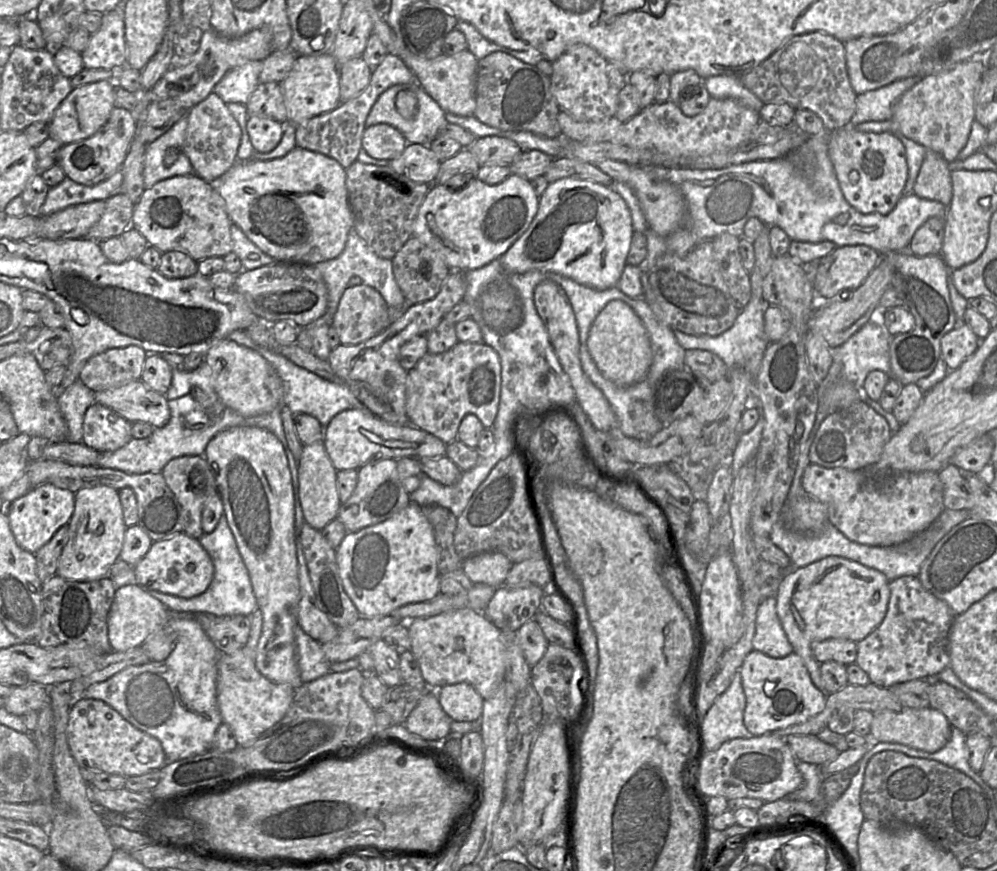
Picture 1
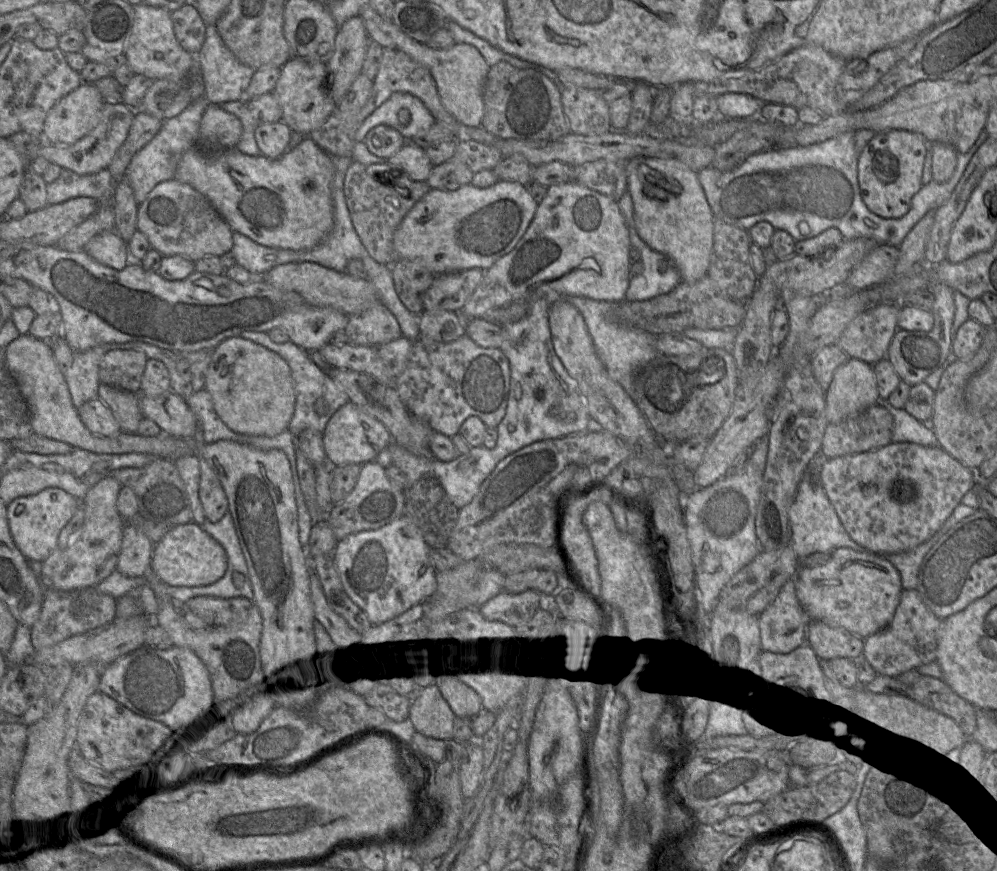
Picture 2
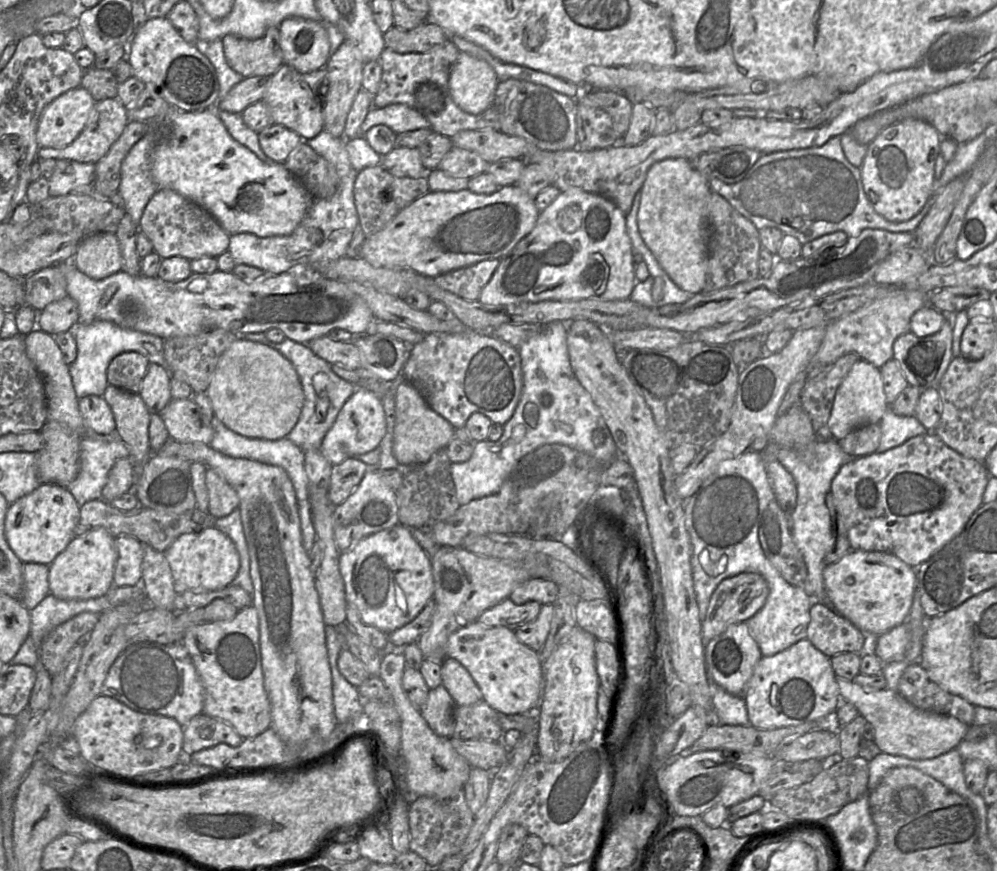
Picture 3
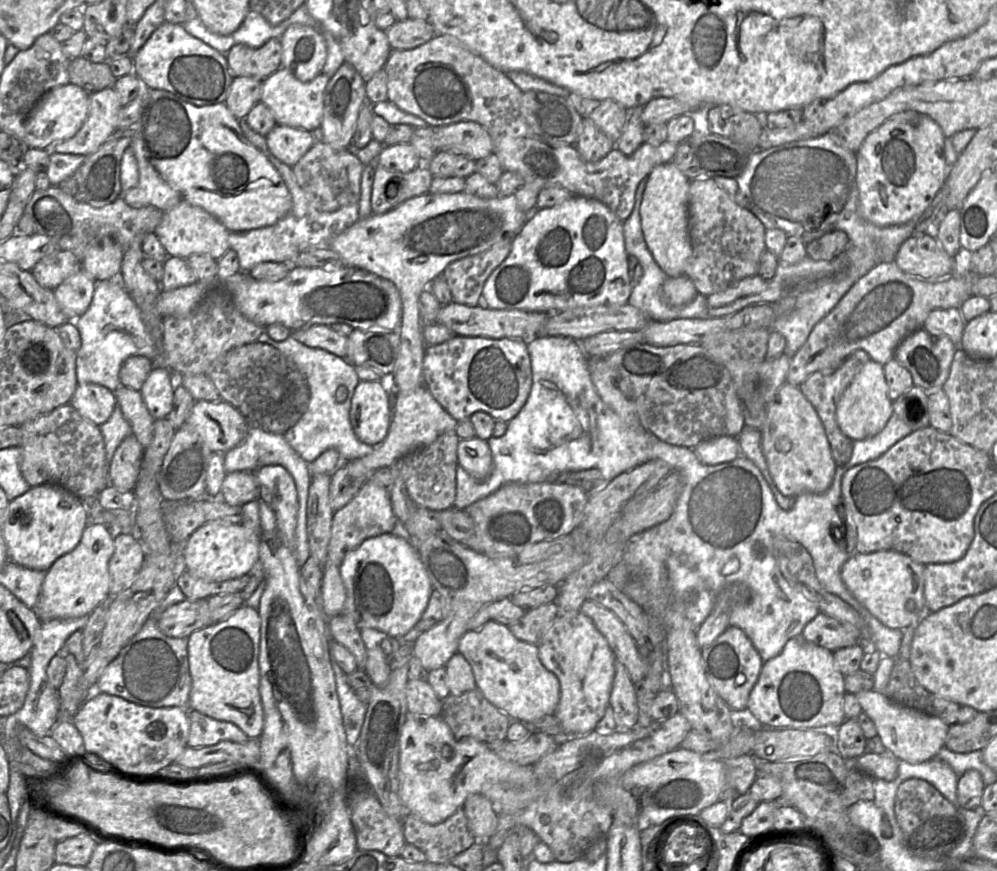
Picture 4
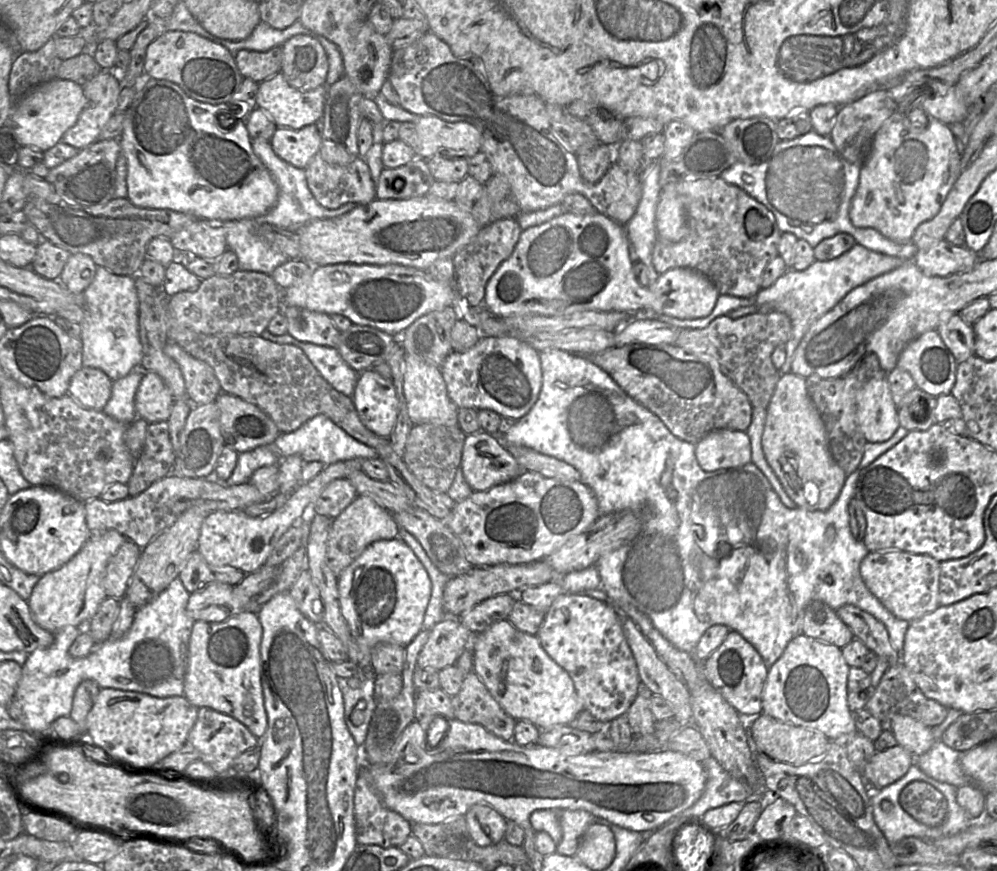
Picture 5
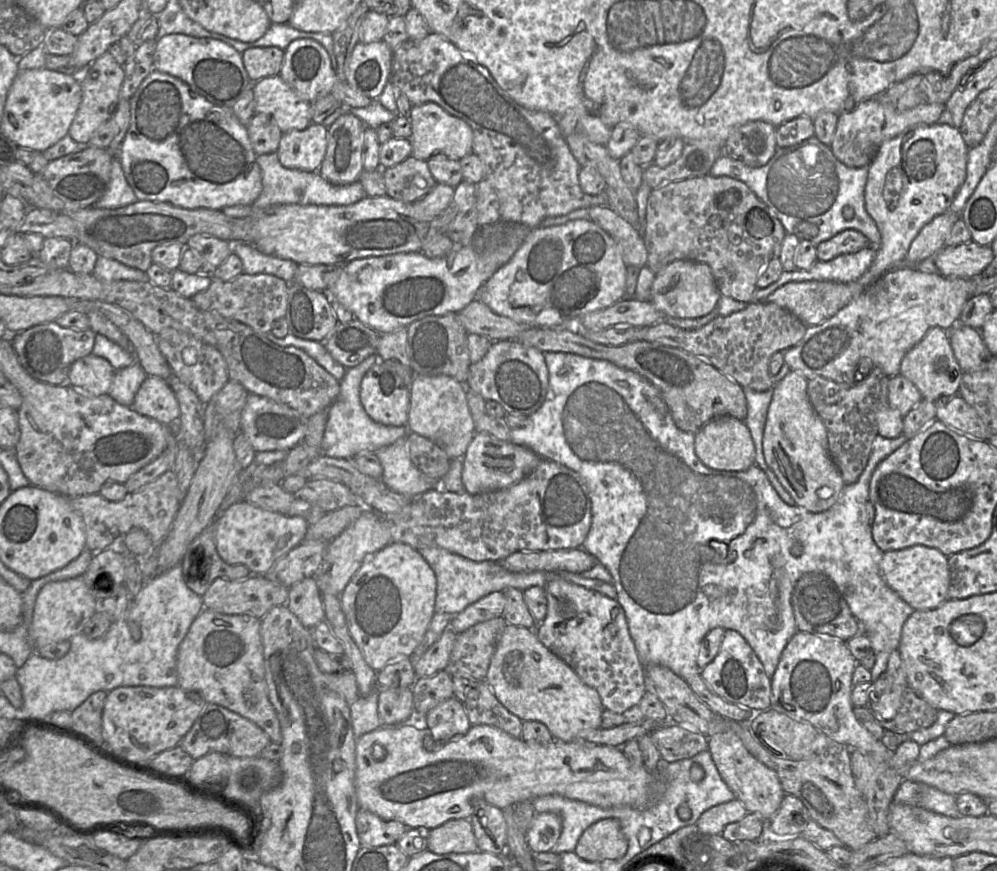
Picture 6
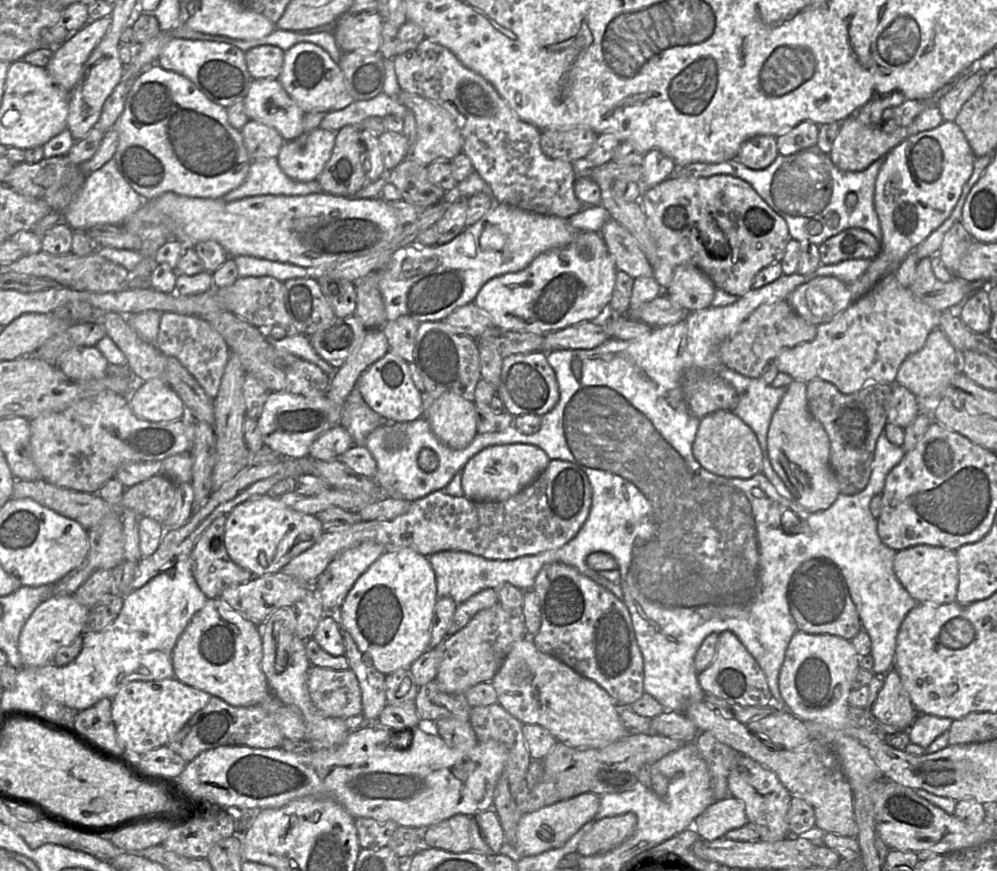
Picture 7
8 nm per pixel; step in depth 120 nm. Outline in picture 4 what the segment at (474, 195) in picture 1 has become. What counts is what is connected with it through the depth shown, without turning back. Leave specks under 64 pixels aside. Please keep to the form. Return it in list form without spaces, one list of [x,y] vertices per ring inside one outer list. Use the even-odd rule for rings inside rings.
[[[464,191],[455,194],[431,194],[430,192],[406,200],[392,210],[358,219],[349,228],[334,237],[328,244],[343,260],[343,265],[360,268],[390,280],[399,290],[402,300],[402,319],[398,329],[399,354],[389,383],[397,391],[409,391],[422,384],[422,367],[426,349],[418,316],[419,295],[430,289],[431,282],[440,276],[452,262],[488,250],[504,239],[514,239],[527,222],[526,212],[521,210],[514,196],[480,198]]]

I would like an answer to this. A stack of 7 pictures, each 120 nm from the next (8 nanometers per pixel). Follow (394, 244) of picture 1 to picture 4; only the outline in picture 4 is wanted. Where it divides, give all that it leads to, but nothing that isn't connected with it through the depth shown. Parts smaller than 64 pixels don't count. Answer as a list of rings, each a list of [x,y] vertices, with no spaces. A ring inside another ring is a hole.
[[[427,164],[407,173],[377,166],[371,191],[372,214],[384,214],[406,200],[428,193],[433,178]]]

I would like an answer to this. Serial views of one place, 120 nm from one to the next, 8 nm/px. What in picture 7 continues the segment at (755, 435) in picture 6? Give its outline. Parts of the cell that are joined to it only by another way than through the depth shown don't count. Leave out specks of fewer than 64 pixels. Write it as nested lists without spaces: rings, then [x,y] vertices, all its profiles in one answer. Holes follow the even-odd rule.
[[[721,366],[718,369],[718,373],[723,379],[729,382],[738,393],[739,402],[737,407],[732,412],[735,413],[742,421],[744,421],[753,430],[758,439],[763,455],[762,473],[773,484],[773,486],[776,488],[776,490],[781,496],[796,502],[794,495],[791,493],[791,491],[786,487],[782,479],[774,471],[771,461],[769,459],[769,453],[767,447],[767,434],[771,423],[771,419],[781,399],[786,393],[787,387],[773,387],[771,384],[765,383],[760,378],[758,379],[749,378],[724,366]]]

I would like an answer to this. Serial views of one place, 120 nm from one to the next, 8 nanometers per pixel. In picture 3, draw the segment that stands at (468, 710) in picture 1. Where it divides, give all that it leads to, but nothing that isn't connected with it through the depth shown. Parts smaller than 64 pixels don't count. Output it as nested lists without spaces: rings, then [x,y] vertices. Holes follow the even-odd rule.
[[[446,657],[442,662],[442,684],[456,706],[472,705],[483,700],[483,694],[469,671],[456,659]]]

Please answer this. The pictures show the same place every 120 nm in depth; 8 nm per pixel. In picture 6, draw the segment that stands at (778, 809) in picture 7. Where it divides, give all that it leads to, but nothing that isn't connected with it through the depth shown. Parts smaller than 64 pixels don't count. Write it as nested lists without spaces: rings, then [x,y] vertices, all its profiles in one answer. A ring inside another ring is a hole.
[[[732,731],[717,733],[707,737],[708,750],[720,776],[747,812],[761,816],[766,822],[780,807],[785,792],[775,771],[757,760],[743,745],[741,739]]]

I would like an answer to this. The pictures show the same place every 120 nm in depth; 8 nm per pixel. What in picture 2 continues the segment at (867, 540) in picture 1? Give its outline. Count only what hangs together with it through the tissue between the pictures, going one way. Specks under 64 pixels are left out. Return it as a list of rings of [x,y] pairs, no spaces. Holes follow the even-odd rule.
[[[894,443],[864,453],[826,460],[820,468],[821,485],[848,535],[862,548],[876,554],[901,553],[929,540],[962,502],[966,493],[976,488],[977,470],[965,466],[937,446]]]

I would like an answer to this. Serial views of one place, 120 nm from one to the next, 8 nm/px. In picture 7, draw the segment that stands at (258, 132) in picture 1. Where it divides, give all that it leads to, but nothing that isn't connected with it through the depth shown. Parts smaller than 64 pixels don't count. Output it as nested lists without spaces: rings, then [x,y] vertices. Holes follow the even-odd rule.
[[[322,128],[285,141],[276,157],[282,171],[290,178],[308,182],[316,180],[331,157],[336,132]]]

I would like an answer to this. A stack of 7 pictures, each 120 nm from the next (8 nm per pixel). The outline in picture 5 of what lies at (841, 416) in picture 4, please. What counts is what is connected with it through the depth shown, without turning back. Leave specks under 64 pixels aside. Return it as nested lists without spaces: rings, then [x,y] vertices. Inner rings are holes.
[[[880,370],[857,394],[857,424],[869,443],[890,439],[900,426],[887,373]]]

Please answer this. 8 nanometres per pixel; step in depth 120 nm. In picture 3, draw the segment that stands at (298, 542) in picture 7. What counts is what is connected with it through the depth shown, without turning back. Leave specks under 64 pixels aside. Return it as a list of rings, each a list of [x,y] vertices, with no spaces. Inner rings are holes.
[[[401,378],[395,384],[395,414],[392,452],[401,464],[425,463],[455,437],[456,429],[429,406],[413,385]],[[215,527],[182,534],[164,551],[164,554],[175,582],[176,594],[182,594],[185,590],[221,590],[231,585],[240,567],[239,553],[235,544]]]

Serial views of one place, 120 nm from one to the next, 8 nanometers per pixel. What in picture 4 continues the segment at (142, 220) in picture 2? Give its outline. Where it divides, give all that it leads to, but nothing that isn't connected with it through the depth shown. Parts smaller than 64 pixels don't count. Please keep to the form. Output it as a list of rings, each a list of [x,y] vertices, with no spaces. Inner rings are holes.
[[[181,202],[163,212],[162,220],[154,234],[158,237],[168,256],[187,259],[192,255],[205,255],[217,261],[230,249],[228,240],[230,232],[216,217],[202,208]]]

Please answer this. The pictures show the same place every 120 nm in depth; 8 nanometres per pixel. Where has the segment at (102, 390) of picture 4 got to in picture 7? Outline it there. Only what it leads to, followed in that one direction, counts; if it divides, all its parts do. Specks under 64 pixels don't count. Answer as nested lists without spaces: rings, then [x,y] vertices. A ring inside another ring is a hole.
[[[95,346],[74,347],[57,360],[57,366],[69,378],[75,380],[99,379],[107,374],[109,363]]]

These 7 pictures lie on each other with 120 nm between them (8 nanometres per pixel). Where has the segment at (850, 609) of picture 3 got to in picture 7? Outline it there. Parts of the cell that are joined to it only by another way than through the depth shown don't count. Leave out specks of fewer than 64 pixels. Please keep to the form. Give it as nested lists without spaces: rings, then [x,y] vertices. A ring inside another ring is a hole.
[[[926,544],[899,550],[894,572],[900,583],[918,603],[948,604],[956,601],[959,569],[956,551]]]

